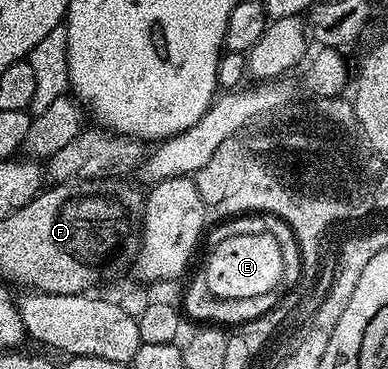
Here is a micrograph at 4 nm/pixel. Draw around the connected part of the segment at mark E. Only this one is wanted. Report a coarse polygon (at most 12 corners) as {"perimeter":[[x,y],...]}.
{"perimeter":[[271,234],[214,242],[208,286],[222,298],[252,297],[284,278]]}

